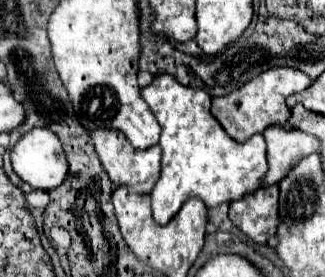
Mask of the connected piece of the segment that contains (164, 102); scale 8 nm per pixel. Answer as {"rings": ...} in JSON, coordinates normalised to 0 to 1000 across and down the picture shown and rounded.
{"rings":[[[489,267],[471,282],[471,296],[434,325],[434,354],[458,375],[471,397],[483,440],[495,448],[495,491],[489,527],[502,542],[495,570],[495,635],[465,693],[465,758],[483,809],[514,809],[582,715],[612,715],[637,751],[668,744],[680,729],[717,729],[735,722],[772,693],[785,693],[803,671],[803,643],[822,621],[822,570],[815,570],[815,505],[809,484],[772,491],[754,520],[735,520],[711,505],[680,448],[649,419],[649,347],[625,325],[594,325],[575,310],[557,310],[526,267]]]}

